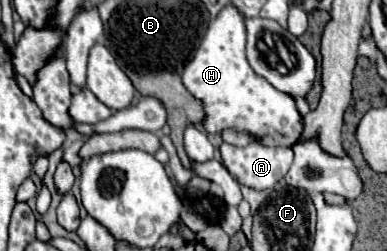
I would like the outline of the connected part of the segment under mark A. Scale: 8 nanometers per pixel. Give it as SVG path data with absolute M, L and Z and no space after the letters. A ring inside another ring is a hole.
M253 141L245 147L221 143L221 161L225 169L245 187L263 191L273 189L289 171L293 163L291 147L265 147Z

